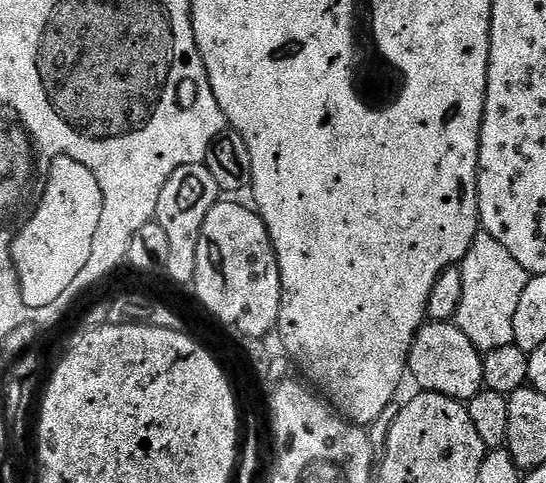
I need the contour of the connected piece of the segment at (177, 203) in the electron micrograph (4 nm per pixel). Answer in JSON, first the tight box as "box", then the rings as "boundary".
{"box":[153,164,220,281],"boundary":[[[185,164],[185,168],[177,168],[177,172],[165,180],[165,188],[161,188],[153,220],[161,224],[169,239],[170,269],[174,278],[187,281],[192,271],[197,271],[197,244],[201,240],[201,224],[205,224],[209,208],[213,208],[220,198],[217,180],[213,180],[213,172],[209,172],[205,164]]]}

